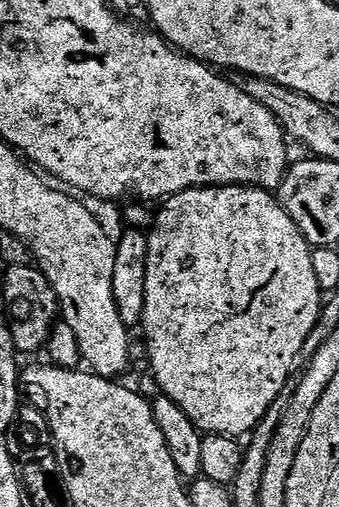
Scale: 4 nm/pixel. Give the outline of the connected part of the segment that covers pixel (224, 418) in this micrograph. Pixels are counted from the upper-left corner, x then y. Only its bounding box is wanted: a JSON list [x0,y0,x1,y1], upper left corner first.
[142,186,322,436]

